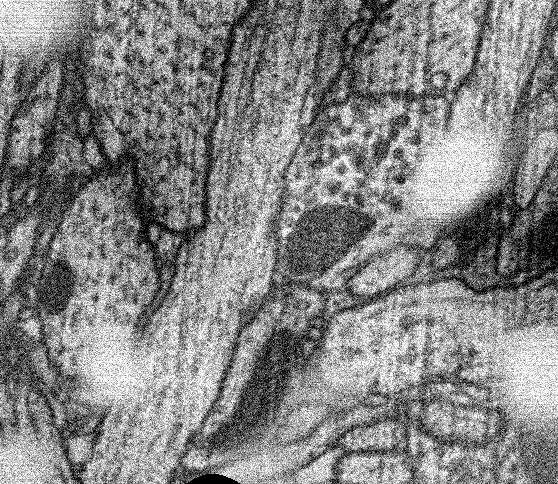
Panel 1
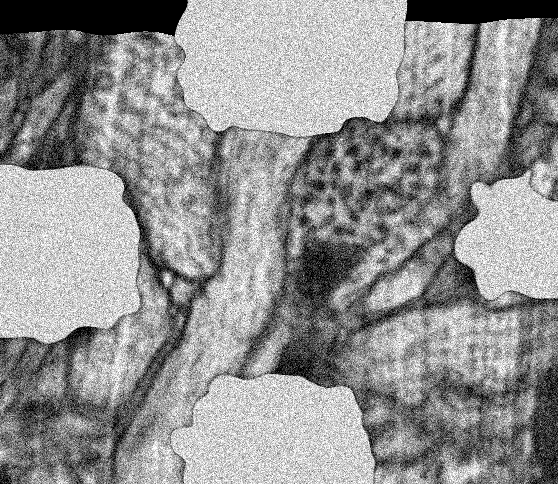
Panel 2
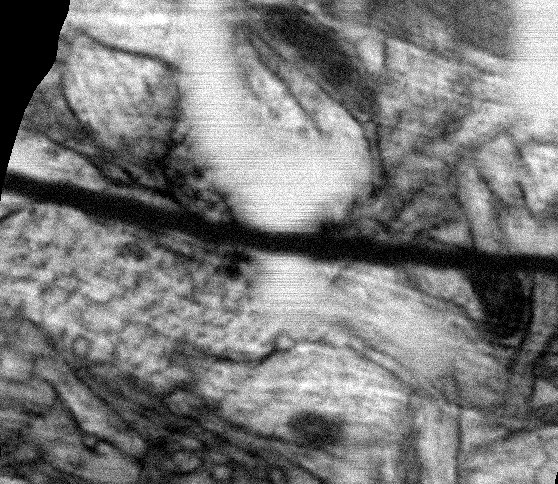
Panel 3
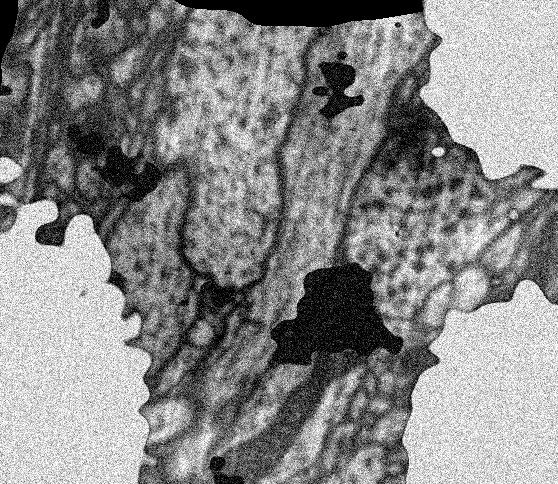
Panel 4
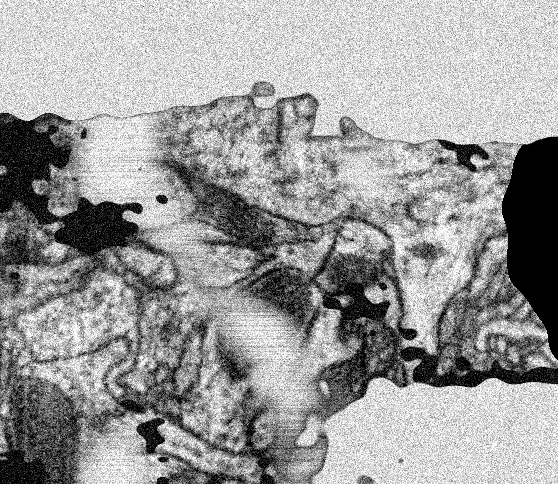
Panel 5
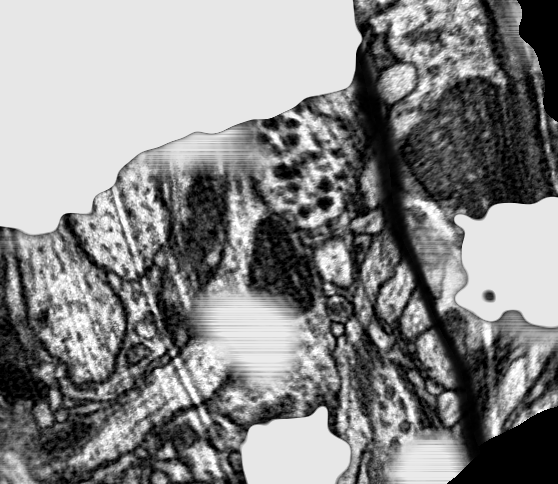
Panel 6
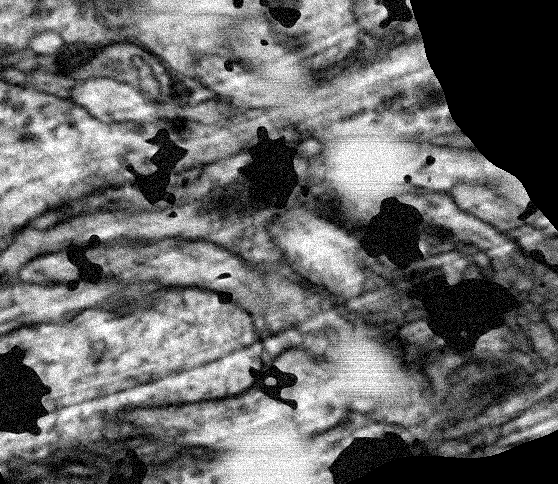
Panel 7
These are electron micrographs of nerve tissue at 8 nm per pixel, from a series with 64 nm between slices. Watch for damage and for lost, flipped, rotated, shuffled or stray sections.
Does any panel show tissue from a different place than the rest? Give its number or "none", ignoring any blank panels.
5

